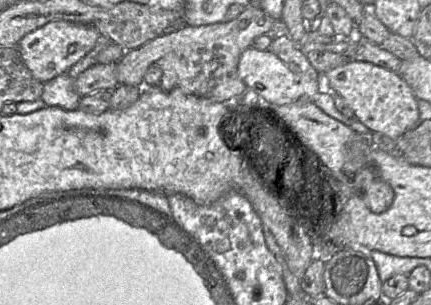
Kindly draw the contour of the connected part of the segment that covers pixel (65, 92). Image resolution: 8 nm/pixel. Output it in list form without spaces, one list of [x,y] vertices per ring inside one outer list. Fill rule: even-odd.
[[[62,74],[43,84],[41,99],[47,107],[76,110],[81,96],[74,89],[74,79]]]

